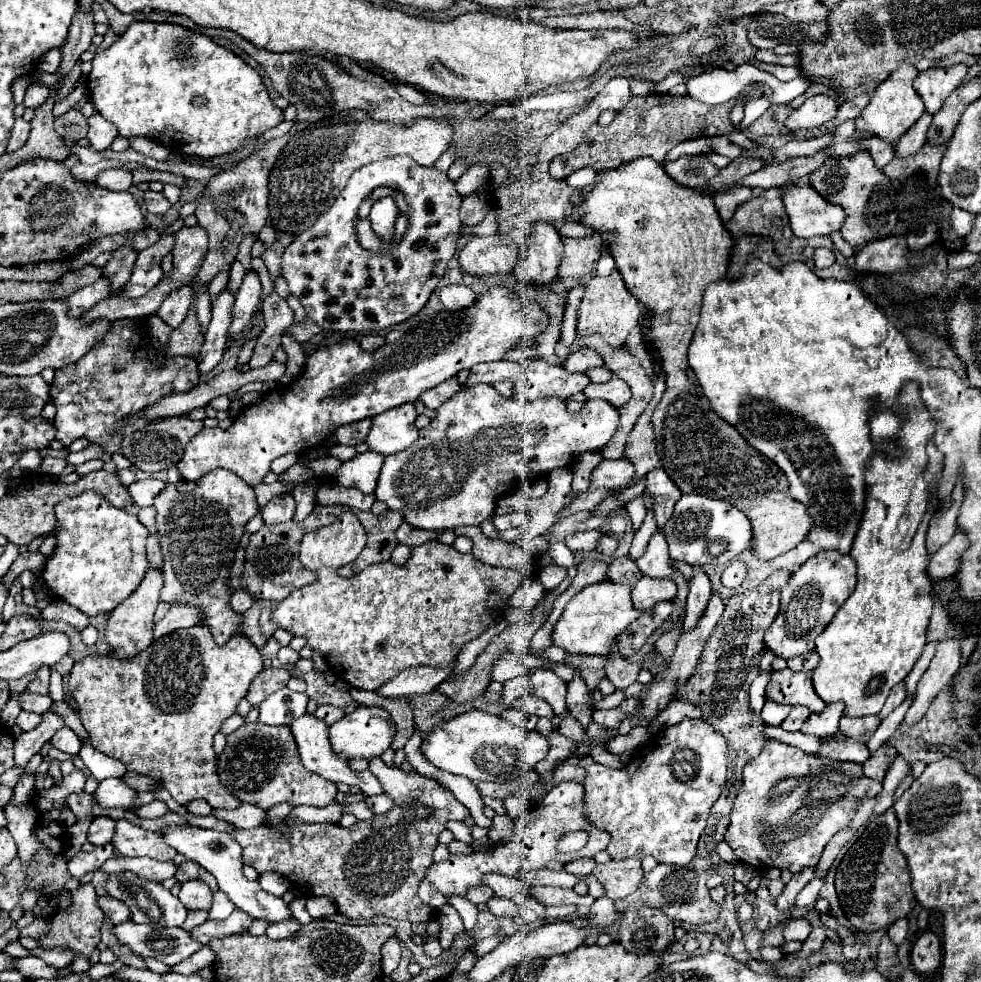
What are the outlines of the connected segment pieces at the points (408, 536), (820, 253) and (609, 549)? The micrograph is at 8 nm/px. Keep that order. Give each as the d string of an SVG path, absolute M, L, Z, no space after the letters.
M405 522L397 528L397 540L399 540L399 544L407 544L409 548L419 546L419 544L425 544L429 540L435 540L437 536L439 536L439 532L423 532L423 530L411 528Z
M817 248L813 262L815 262L815 268L829 268L835 262L835 254L829 248Z
M601 534L601 538L597 540L597 546L595 550L599 554L605 554L605 556L611 556L615 550L617 550L617 540L611 536L611 534Z

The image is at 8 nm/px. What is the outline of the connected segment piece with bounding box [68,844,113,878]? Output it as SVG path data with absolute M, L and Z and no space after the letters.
M98 846L91 852L79 851L71 862L68 863L68 871L71 876L81 878L87 872L95 872L101 868L101 864L113 856L113 846Z

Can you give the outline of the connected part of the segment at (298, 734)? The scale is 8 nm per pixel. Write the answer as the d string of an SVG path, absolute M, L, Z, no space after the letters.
M305 712L303 716L295 718L295 720L289 724L289 728L291 728L293 736L295 736L295 742L297 742L301 760L303 760L303 766L305 766L307 770L311 770L311 772L319 774L321 778L331 780L331 782L335 782L335 784L343 782L343 784L349 784L349 786L357 786L357 788L363 790L365 796L373 796L373 794L381 794L381 792L383 792L379 780L377 780L369 770L365 770L365 772L355 772L355 770L349 768L347 762L343 762L341 758L335 756L335 752L333 752L333 748L331 748L331 744L329 744L329 736L327 736L327 724L325 724L323 720L319 720L319 718L315 718L313 714L307 714L307 712Z

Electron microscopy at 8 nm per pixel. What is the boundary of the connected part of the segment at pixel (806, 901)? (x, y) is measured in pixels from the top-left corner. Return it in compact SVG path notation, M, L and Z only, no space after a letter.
M813 878L803 890L801 894L797 896L797 906L799 908L807 908L807 906L813 906L819 898L819 890L821 890L821 880L819 878Z

